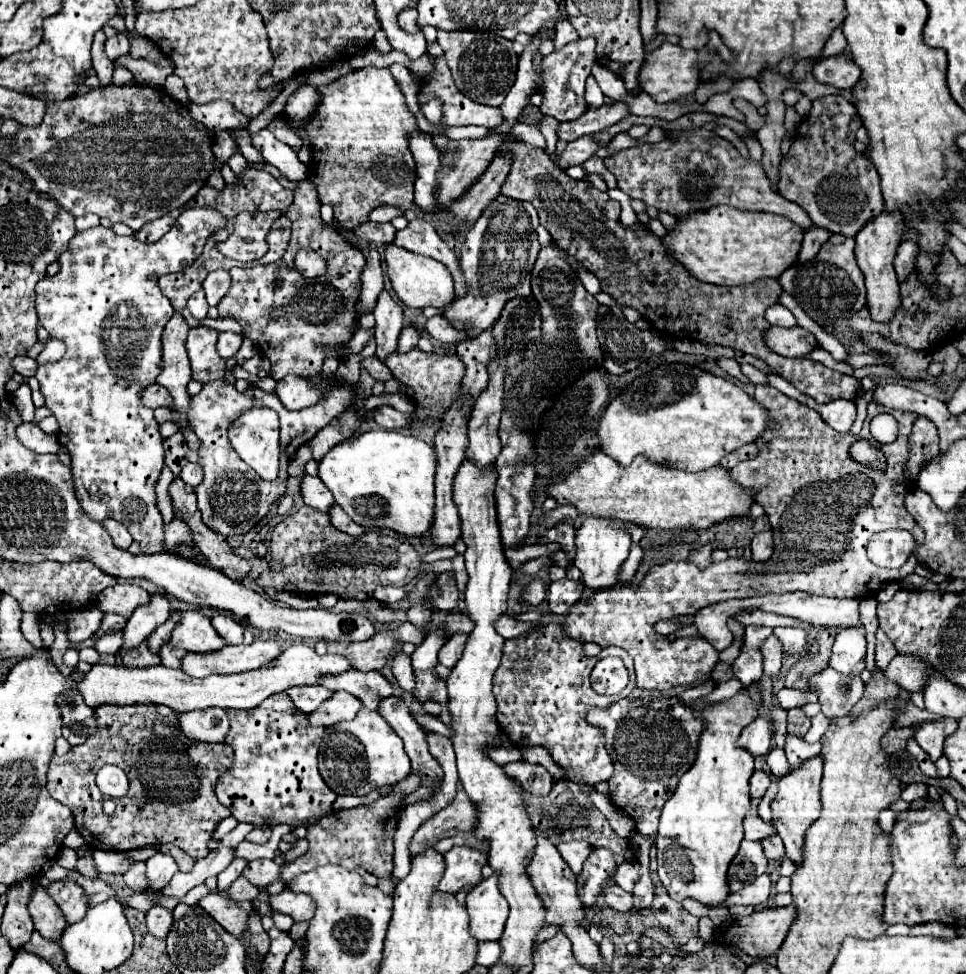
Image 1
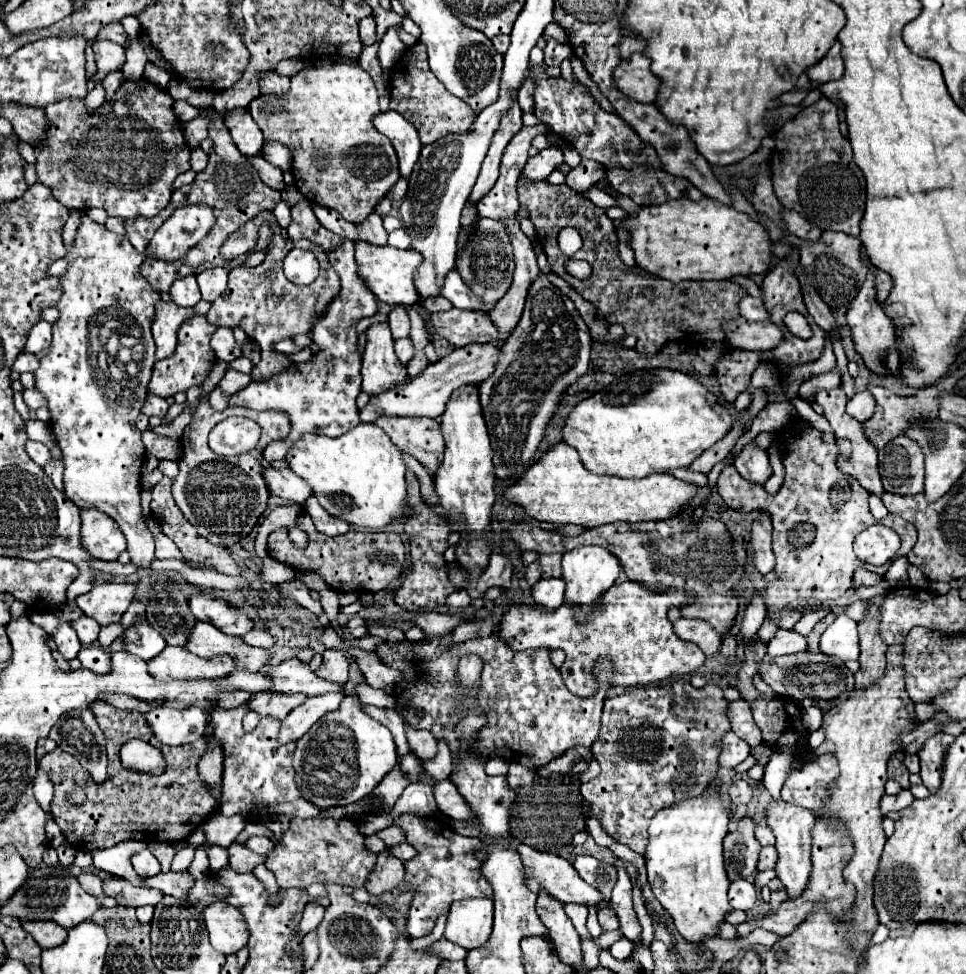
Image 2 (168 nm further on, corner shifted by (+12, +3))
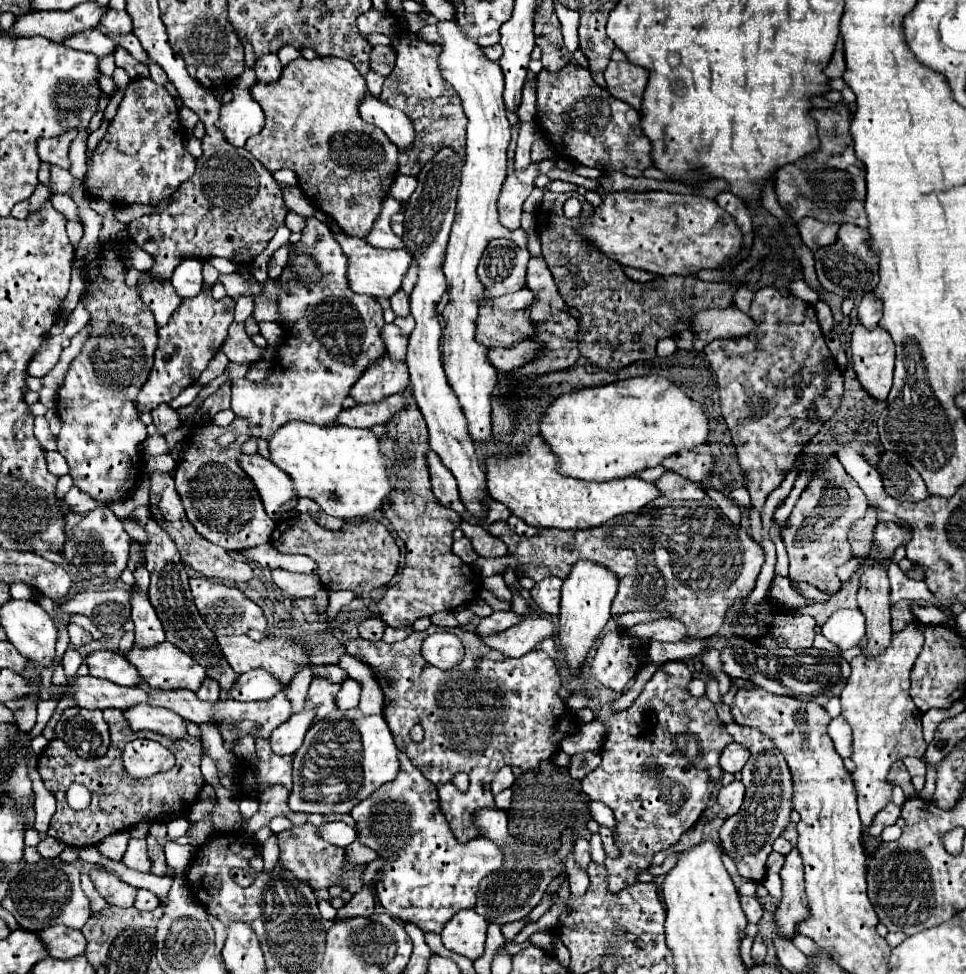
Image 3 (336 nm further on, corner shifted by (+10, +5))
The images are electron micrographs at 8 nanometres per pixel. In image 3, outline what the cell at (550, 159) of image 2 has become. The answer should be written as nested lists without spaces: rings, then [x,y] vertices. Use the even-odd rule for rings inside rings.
[[[533,162],[527,170],[513,172],[503,182],[503,190],[497,200],[497,210],[499,210],[501,224],[507,230],[521,228],[521,212],[523,212],[521,206],[527,200],[527,196],[531,194],[533,180],[537,176],[539,176],[539,170],[537,170],[537,164]]]

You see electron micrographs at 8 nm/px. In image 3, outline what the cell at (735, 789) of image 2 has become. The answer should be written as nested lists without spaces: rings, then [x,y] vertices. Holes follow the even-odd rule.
[[[731,782],[731,784],[723,786],[717,796],[717,802],[723,810],[717,816],[727,820],[729,816],[737,814],[737,810],[741,808],[741,802],[743,802],[743,794],[745,794],[745,786],[741,782]]]

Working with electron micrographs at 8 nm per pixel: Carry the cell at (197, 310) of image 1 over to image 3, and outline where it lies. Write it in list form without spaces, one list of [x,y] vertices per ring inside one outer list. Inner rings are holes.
[[[183,260],[173,276],[171,276],[171,284],[175,286],[175,292],[181,298],[191,298],[195,294],[201,292],[203,288],[203,276],[201,276],[201,260]]]

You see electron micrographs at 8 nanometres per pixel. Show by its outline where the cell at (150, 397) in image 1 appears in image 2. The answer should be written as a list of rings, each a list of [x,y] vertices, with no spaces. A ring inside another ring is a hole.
[[[147,394],[147,400],[145,400],[143,408],[141,408],[143,414],[147,414],[147,416],[159,416],[159,418],[165,418],[167,410],[169,410],[169,404],[165,402],[165,398],[151,396],[151,394]]]

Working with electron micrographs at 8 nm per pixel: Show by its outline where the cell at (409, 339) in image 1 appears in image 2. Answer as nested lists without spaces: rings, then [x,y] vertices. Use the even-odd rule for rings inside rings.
[[[395,306],[391,312],[389,312],[389,328],[393,332],[393,338],[399,340],[399,338],[409,338],[409,328],[411,328],[411,322],[409,322],[409,314],[403,306]]]

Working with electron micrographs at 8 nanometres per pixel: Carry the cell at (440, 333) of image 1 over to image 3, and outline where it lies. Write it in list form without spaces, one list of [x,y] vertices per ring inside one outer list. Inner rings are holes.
[[[491,306],[479,308],[477,318],[477,342],[485,344],[487,348],[509,348],[517,342],[535,338],[537,330],[531,322],[529,310],[515,310],[503,312],[493,310]]]

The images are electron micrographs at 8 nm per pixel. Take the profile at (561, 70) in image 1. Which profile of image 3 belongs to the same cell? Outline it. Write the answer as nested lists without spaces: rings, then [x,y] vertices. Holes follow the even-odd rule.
[[[568,64],[557,73],[543,68],[537,74],[537,118],[535,120],[547,132],[551,146],[555,146],[555,152],[561,158],[597,168],[601,174],[619,170],[627,176],[641,176],[643,170],[651,166],[651,142],[641,130],[639,112],[633,110],[629,104],[615,100],[605,88],[599,88],[589,70],[578,65]]]

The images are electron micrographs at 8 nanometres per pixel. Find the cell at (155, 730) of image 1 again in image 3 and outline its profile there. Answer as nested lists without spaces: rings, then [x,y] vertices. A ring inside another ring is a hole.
[[[105,708],[103,718],[105,718],[105,722],[109,722],[109,730],[111,730],[111,746],[105,756],[95,758],[95,760],[79,758],[77,752],[73,752],[63,740],[55,738],[39,754],[39,760],[37,760],[37,772],[41,774],[45,788],[57,800],[57,812],[51,818],[47,834],[51,838],[61,840],[67,846],[95,846],[105,836],[129,830],[131,826],[135,826],[143,818],[169,820],[171,816],[179,814],[181,810],[185,812],[187,804],[191,804],[191,802],[181,800],[181,784],[185,782],[183,792],[189,798],[195,798],[197,796],[195,788],[201,788],[205,782],[205,778],[199,770],[199,762],[201,762],[201,740],[199,738],[185,736],[179,740],[171,740],[171,738],[165,738],[163,734],[157,734],[157,732],[145,732],[145,730],[133,732],[129,722],[125,722],[123,712],[117,708]],[[137,736],[147,736],[151,740],[159,740],[161,744],[167,744],[169,750],[175,754],[177,764],[167,772],[155,774],[153,778],[129,778],[129,774],[125,774],[123,762],[121,762],[121,752],[123,752],[125,742],[137,740]],[[71,782],[79,782],[91,792],[89,808],[73,810],[67,806],[65,794],[67,794],[67,788],[71,786]]]

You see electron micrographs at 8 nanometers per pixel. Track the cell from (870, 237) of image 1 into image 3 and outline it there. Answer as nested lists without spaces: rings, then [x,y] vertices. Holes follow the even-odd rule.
[[[857,324],[851,338],[851,358],[861,388],[875,402],[883,402],[893,380],[895,344],[891,336],[881,328],[867,330]]]

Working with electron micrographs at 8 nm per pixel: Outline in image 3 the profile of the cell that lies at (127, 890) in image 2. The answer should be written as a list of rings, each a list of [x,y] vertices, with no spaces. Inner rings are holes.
[[[93,868],[89,872],[91,882],[95,884],[97,892],[113,906],[121,906],[121,908],[129,908],[133,906],[135,900],[135,888],[125,884],[123,880],[119,880],[119,876],[115,876],[113,872],[107,872],[105,868]]]

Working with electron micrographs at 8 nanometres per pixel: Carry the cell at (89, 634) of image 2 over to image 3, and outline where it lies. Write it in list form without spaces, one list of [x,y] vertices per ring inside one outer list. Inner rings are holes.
[[[69,624],[67,630],[69,630],[69,640],[71,640],[71,644],[73,644],[75,648],[85,646],[85,644],[89,644],[89,642],[93,640],[91,634],[89,634],[87,630],[83,630],[81,626],[77,626],[77,624]]]

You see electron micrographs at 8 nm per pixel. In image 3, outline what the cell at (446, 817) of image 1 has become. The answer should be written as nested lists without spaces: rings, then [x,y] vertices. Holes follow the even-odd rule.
[[[363,886],[363,890],[355,894],[353,900],[337,912],[337,920],[345,920],[353,916],[371,916],[371,914],[373,914],[373,888]]]

